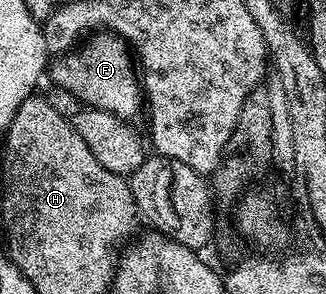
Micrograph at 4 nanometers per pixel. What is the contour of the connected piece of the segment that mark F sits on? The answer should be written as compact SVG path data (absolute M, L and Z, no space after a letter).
M110 33L92 34L82 46L62 56L56 63L59 64L55 67L54 86L69 89L69 93L79 98L80 104L108 111L124 121L134 120L138 111L140 114L145 99L133 66L132 52L122 39Z

